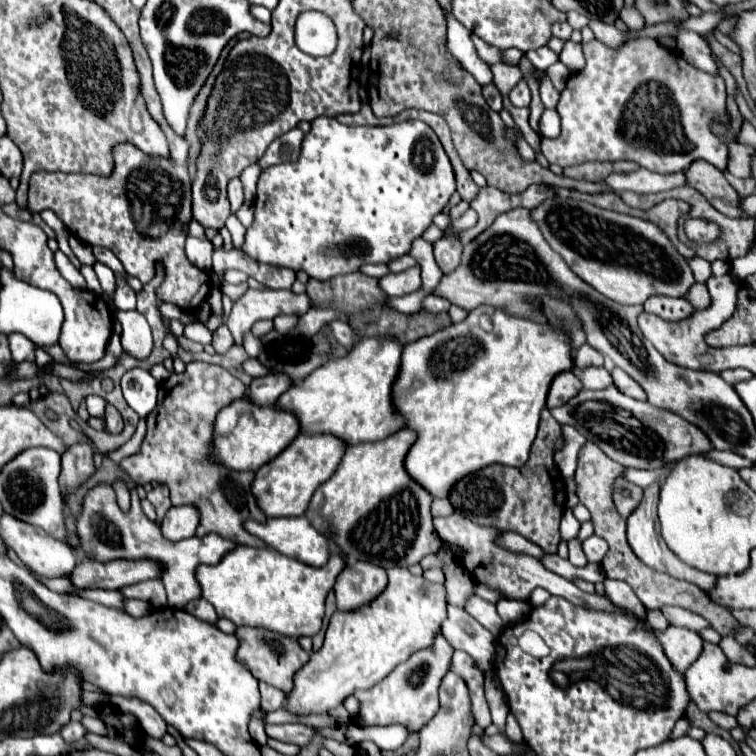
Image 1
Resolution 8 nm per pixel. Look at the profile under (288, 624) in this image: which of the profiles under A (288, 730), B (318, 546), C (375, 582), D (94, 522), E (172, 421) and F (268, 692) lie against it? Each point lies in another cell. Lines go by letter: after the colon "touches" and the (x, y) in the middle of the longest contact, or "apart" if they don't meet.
A: apart
B: touches (301, 561)
C: touches (338, 575)
D: touches (209, 564)
E: touches (254, 546)
F: apart

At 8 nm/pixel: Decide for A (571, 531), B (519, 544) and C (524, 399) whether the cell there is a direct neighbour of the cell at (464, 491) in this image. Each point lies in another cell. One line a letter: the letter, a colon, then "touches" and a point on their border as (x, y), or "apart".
A: touches (559, 523)
B: touches (527, 539)
C: touches (500, 463)

